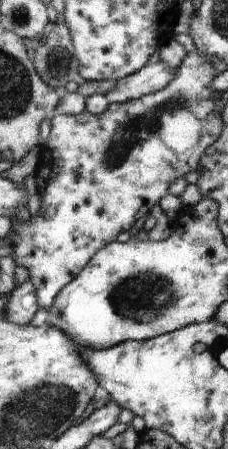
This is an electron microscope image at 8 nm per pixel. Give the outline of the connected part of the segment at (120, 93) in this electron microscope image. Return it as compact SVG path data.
M164 62L146 64L141 71L114 81L114 88L104 94L104 98L112 103L133 101L142 96L158 92L166 84L172 82L176 70L168 68Z

